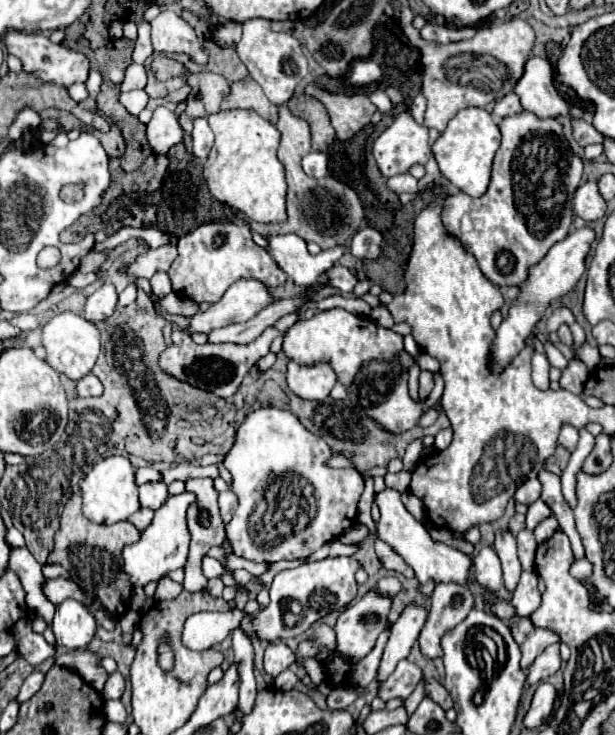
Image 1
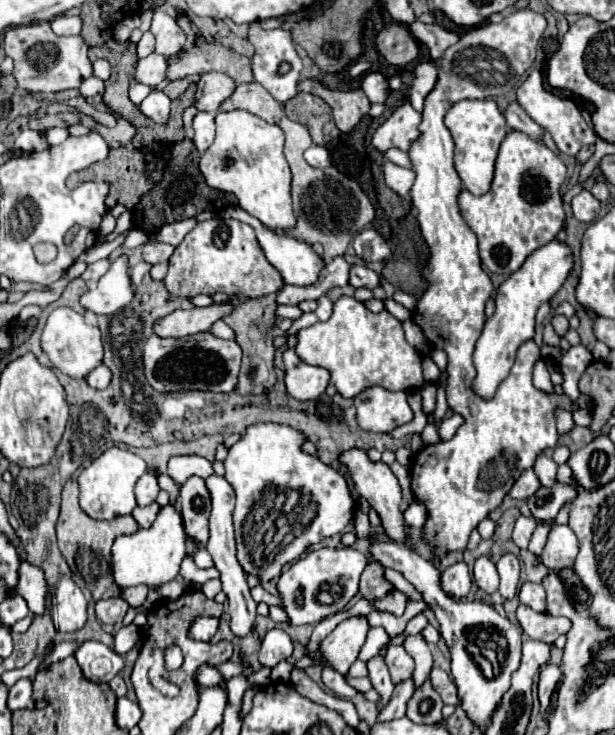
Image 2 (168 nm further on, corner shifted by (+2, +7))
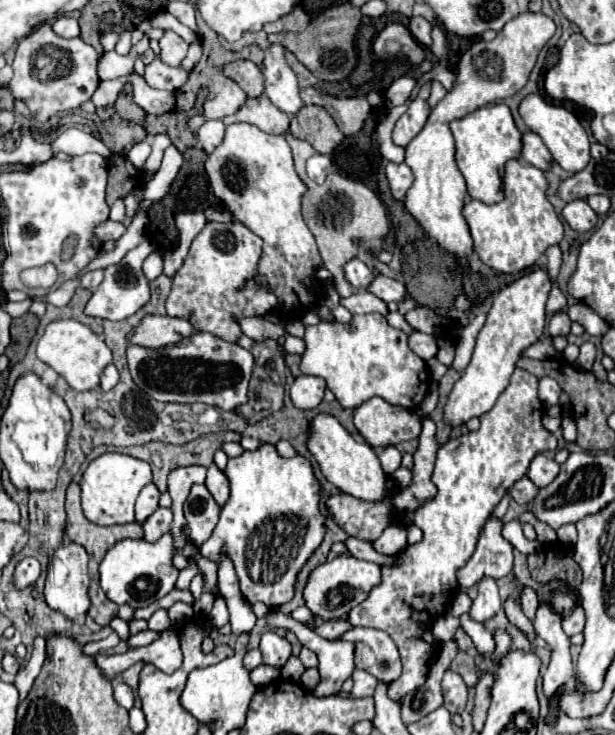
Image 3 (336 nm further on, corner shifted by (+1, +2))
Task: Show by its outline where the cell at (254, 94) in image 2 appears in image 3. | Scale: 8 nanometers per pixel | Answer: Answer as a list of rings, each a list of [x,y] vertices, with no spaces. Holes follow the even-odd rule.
[[[266,94],[258,98],[248,98],[238,112],[226,116],[222,120],[224,124],[234,124],[234,122],[248,122],[258,126],[262,132],[268,134],[284,134],[290,126],[290,116],[284,114],[280,108],[276,108]]]

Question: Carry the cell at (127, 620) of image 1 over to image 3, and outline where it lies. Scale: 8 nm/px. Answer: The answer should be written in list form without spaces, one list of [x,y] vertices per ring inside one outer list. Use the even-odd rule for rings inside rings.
[[[144,630],[144,632],[132,634],[132,636],[128,638],[128,646],[130,646],[130,648],[136,648],[136,646],[146,646],[146,644],[150,644],[156,636],[158,636],[158,632],[152,632],[152,630]]]

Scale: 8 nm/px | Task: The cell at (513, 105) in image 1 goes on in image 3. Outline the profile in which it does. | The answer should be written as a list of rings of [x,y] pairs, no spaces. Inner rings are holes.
[[[528,130],[522,134],[522,156],[520,156],[524,162],[540,168],[540,170],[548,170],[550,168],[550,160],[552,160],[552,154],[548,152],[546,144],[542,142],[542,138]]]

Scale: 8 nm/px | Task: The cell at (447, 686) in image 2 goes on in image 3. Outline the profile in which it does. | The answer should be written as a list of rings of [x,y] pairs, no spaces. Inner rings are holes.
[[[446,670],[444,678],[442,678],[442,694],[444,694],[444,708],[448,712],[452,712],[452,714],[464,712],[466,700],[468,700],[468,688],[456,672]]]

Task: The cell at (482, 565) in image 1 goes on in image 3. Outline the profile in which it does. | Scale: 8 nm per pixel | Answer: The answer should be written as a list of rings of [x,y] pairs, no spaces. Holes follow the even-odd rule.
[[[484,576],[484,578],[478,582],[478,596],[476,596],[476,600],[472,602],[472,608],[470,608],[472,620],[486,622],[486,620],[490,620],[500,608],[502,608],[502,600],[500,600],[500,596],[498,596],[496,580],[490,578],[490,576]]]

